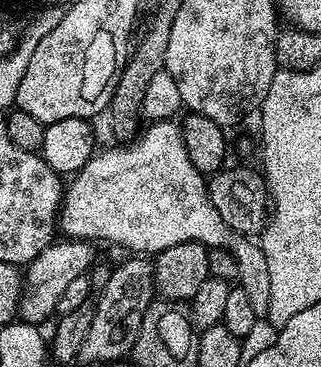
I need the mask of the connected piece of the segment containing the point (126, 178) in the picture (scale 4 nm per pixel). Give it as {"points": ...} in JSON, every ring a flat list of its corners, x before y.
{"points":[[171,120,166,122,152,122,142,133,130,139,126,144,115,145,119,146,111,146,108,150,100,149,98,152,92,154,86,164,66,183,63,204,59,207,58,229,62,233,64,230,67,233,64,235,68,239,96,240,95,238,100,238,103,242,112,242,115,246,124,246,127,252,135,256,154,256,161,253,165,248,173,248,173,244,185,244,186,242,199,242,202,246,208,248,225,249,237,260,237,268,239,269,238,281,241,283,241,288,245,292,245,297,251,303,256,319,266,319,267,309,269,308,269,264,265,264,263,247,258,241,252,240,250,237,236,234,235,231,229,228,229,224,225,224,225,220,221,220,221,216,217,216,217,208,213,208,213,200,209,200,209,196,207,195,207,182,204,175,199,174,197,168,193,168,193,160,189,160,189,152,185,152,185,140,183,139,182,129]]}

